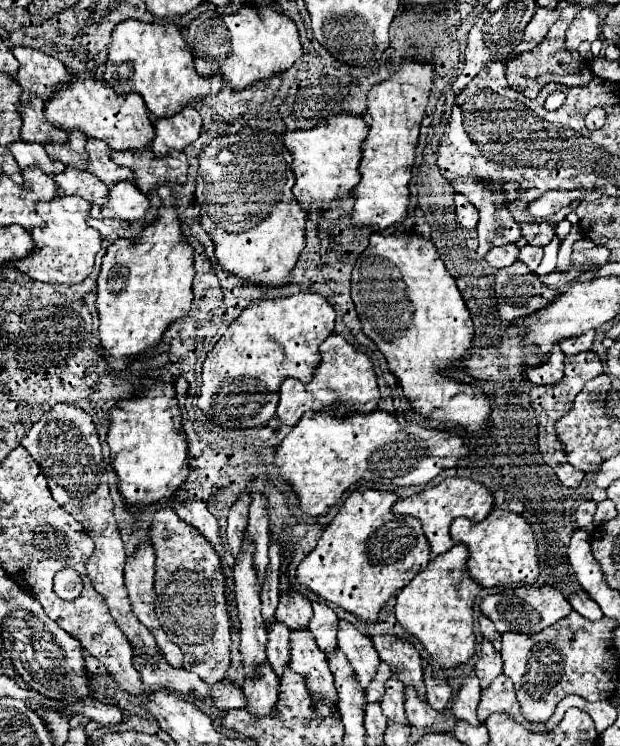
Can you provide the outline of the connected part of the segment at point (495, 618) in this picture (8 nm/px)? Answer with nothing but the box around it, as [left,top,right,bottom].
[482,586,572,634]

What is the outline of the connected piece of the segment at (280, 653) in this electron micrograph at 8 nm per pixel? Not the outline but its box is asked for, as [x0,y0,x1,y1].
[268,622,290,678]

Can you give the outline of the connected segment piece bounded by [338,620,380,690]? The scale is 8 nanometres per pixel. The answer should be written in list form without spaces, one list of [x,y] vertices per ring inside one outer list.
[[[340,620],[338,628],[338,648],[346,654],[348,662],[352,664],[354,678],[360,684],[362,690],[368,688],[368,684],[376,676],[376,666],[380,664],[380,658],[372,646],[372,640],[364,634],[360,634],[350,622]]]

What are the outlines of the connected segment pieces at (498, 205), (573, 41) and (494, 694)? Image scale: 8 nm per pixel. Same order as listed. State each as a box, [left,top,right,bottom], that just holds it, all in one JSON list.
[[454,178,522,258],[566,8,600,50],[478,674,534,730]]

